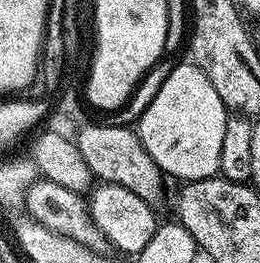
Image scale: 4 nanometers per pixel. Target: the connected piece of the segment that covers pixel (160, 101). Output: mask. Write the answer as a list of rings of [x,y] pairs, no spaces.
[[[186,64],[177,66],[160,83],[159,90],[144,107],[137,126],[141,143],[153,163],[157,163],[168,178],[176,177],[179,183],[214,177],[219,173],[221,143],[225,139],[225,123],[229,116],[221,95],[213,91],[213,83],[209,83],[198,65]]]

